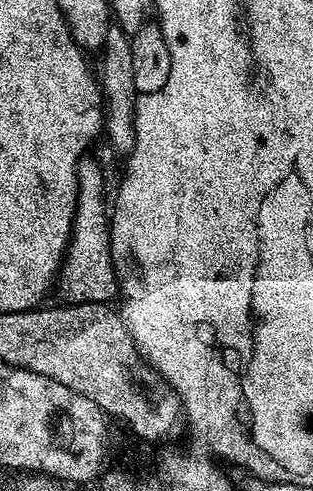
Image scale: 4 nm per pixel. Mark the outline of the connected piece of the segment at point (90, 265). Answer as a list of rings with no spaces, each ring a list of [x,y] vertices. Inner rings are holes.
[[[81,160],[76,174],[80,194],[76,196],[76,214],[72,239],[58,274],[58,289],[68,303],[81,301],[111,302],[118,293],[118,269],[112,260],[110,205],[104,202],[104,173],[96,161]],[[116,268],[116,269],[115,269]]]

